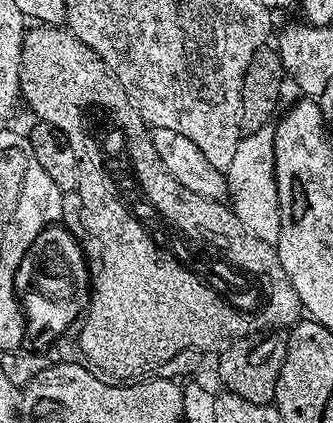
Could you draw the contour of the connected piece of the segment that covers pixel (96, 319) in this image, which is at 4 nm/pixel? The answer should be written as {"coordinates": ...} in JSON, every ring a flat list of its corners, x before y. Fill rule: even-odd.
{"coordinates":[[36,24,25,33,20,68,20,96,23,105,29,106,37,114,35,117,39,121,66,136,66,144,74,152,78,168,74,194,80,204,79,225,84,226,84,231,79,232,78,239,83,247,89,278,96,274,96,302,88,299,82,321,79,323,80,350,84,353,83,361,89,367,95,368,101,375,112,380,132,380,152,372,147,370,152,370,155,366,156,369,164,367,166,360,170,360,170,356,178,356,178,352,182,352,185,346,193,346,201,352,216,352,229,342,235,342,237,338,247,338,266,330,291,328,301,321,300,297,298,292,294,292,294,284,290,284,286,276,286,268,282,268,282,260,275,245,264,243,258,240,257,236,251,235,242,226,231,205,223,201,215,202,206,196,198,196,198,192,194,192,190,186,178,184,178,180,174,180,174,176,166,172,162,160,158,160,158,152,154,152,150,127,134,108,130,96,126,96,126,88,118,84,118,80,110,72,110,68,106,68,104,61,90,47,82,44,82,40,78,40,78,36,74,36,71,30,60,24]]}

